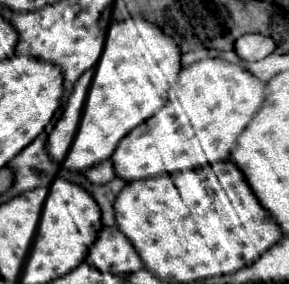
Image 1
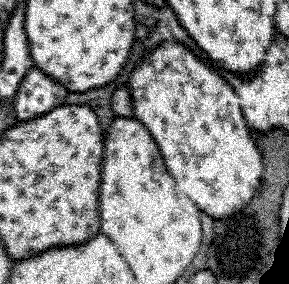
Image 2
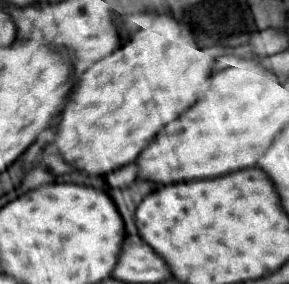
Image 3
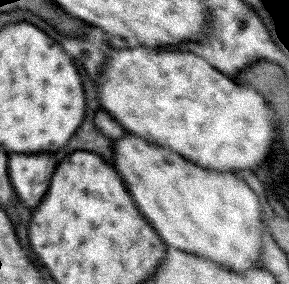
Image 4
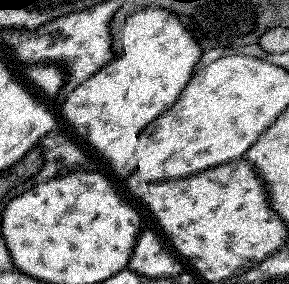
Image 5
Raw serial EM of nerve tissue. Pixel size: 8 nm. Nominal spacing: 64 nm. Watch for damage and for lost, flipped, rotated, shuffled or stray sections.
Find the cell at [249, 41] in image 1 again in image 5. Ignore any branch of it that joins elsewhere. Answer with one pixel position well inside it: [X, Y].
[278, 41]

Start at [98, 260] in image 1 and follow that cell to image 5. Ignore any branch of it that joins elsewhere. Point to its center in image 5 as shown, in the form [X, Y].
[154, 255]

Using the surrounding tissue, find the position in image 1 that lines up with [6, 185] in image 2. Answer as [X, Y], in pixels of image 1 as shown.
[214, 262]

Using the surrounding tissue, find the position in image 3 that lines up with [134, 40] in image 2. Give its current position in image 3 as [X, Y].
[58, 183]

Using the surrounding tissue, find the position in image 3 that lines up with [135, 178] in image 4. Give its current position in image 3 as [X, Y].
[183, 168]

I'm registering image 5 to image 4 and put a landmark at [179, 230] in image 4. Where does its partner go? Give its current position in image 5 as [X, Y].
[226, 142]

